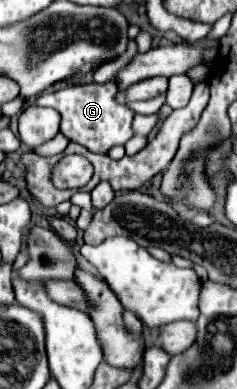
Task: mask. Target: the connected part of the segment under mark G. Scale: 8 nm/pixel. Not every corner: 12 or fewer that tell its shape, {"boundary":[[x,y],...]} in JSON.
{"boundary":[[116,82],[66,86],[34,106],[60,112],[60,132],[106,154],[132,136]]}

